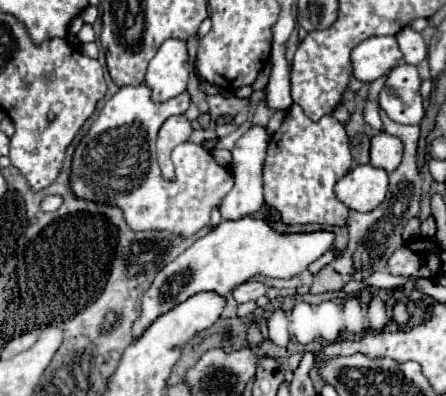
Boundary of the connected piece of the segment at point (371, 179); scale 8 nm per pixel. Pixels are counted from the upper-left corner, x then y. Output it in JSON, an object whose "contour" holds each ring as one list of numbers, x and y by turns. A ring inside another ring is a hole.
{"contour":[[357,165,333,187,335,197,353,211,373,211,387,193,387,171,373,165]]}

